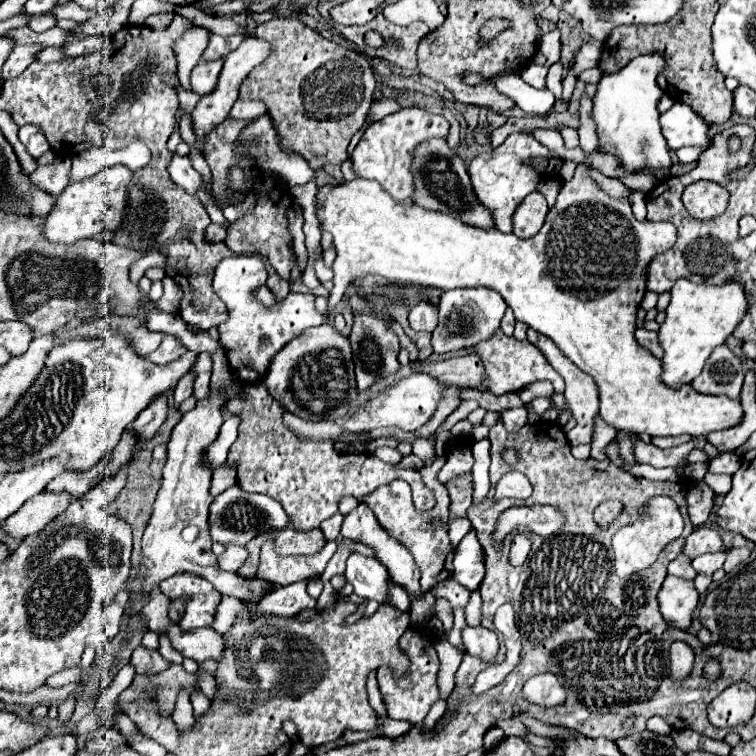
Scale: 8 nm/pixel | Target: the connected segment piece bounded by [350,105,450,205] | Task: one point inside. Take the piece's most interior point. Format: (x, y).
(383, 154)

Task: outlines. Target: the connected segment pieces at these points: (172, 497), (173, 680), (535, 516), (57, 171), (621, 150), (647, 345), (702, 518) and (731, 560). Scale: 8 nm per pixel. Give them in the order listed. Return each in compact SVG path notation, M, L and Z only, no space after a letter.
M210 387L210 393L204 399L200 399L192 411L184 413L182 419L172 429L172 435L168 441L168 461L164 467L164 483L162 483L162 489L158 491L154 513L142 537L142 555L152 563L150 569L146 571L146 577L140 589L142 601L148 601L154 587L158 587L164 579L180 571L190 571L204 577L216 587L216 591L238 597L240 601L262 595L264 587L272 589L270 583L256 581L256 579L244 581L236 573L220 571L216 555L210 551L212 539L208 531L208 511L214 497L210 495L212 469L208 467L204 453L220 433L220 425L224 423L224 405L226 405L226 389Z
M170 665L168 671L164 671L164 673L156 675L156 677L138 675L134 679L134 683L120 695L116 715L122 713L120 703L128 703L128 701L136 699L142 689L154 689L156 691L156 701L160 705L160 715L170 717L172 711L174 711L174 703L176 703L176 695L180 691L180 687L186 687L188 691L192 691L196 687L196 675L186 673L182 669L182 665Z
M532 505L532 507L512 507L502 513L496 527L496 543L518 527L538 533L542 537L554 535L564 527L564 515L548 505Z
M58 157L52 165L38 167L30 175L30 179L32 179L32 183L36 183L36 187L40 187L42 191L48 191L48 195L56 197L68 185L70 165L72 165L70 163L70 157Z
M640 55L618 73L602 75L602 81L598 83L598 93L594 97L594 121L598 125L600 151L616 155L628 173L642 165L654 169L672 165L668 145L658 123L660 113L656 109L656 103L662 97L656 77L662 69L662 55Z
M636 329L634 331L634 335L636 335L636 341L644 347L644 349L648 349L654 357L662 357L664 355L664 351L662 351L662 347L658 345L658 337L656 337L656 333L654 331L646 331L646 329Z
M696 481L686 493L686 503L690 521L695 527L703 526L714 509L714 491L704 481Z
M732 547L732 549L728 549L726 553L728 553L728 557L726 557L722 568L726 573L730 573L736 566L748 561L751 551L745 547Z

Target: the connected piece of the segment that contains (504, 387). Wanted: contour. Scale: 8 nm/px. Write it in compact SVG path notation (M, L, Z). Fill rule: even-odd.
M498 329L492 335L492 339L476 343L476 347L472 347L472 351L484 363L484 387L490 389L490 393L494 393L494 395L518 393L520 389L524 389L536 381L550 381L554 385L556 393L564 391L564 379L554 371L554 367L546 361L546 357L540 353L540 349L534 347L530 341L518 341L514 337L506 337Z

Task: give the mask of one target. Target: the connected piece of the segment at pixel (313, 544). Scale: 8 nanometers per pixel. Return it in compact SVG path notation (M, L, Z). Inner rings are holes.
M294 525L284 527L280 533L272 533L276 539L276 547L284 549L284 553L304 553L304 555L314 555L318 553L324 545L326 539L320 529L312 531L296 531Z

